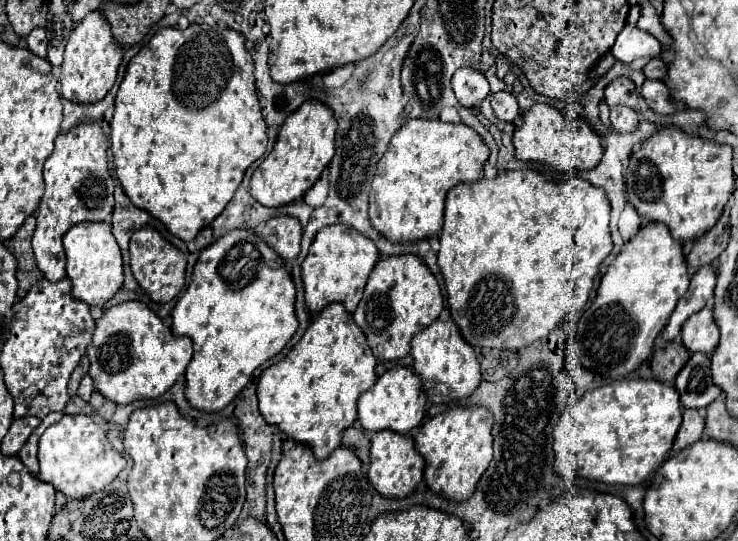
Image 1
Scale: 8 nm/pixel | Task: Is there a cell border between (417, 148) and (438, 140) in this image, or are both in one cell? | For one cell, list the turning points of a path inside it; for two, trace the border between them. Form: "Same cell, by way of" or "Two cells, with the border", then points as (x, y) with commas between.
Same cell, by way of (429, 148)

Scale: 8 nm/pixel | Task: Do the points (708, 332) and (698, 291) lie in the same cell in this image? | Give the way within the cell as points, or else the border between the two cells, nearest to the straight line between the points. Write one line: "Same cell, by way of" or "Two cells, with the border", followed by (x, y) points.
Two cells, with the border (679, 340), (679, 336), (682, 327), (684, 326), (684, 323), (693, 314), (696, 314), (698, 311), (701, 311), (705, 306), (709, 304)

